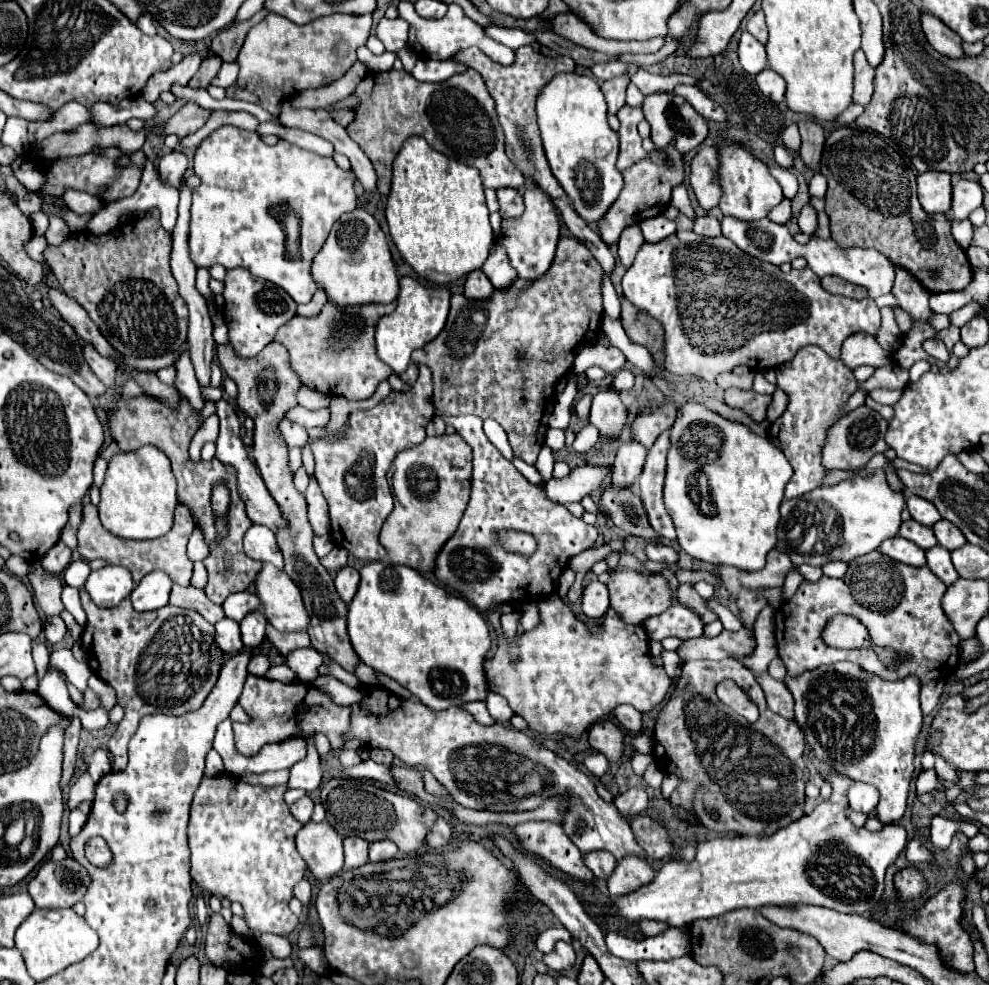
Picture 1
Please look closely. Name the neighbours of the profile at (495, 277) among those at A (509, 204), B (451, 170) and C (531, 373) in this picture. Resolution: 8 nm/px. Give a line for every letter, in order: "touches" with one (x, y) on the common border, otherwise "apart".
A: apart
B: touches (484, 273)
C: touches (507, 288)

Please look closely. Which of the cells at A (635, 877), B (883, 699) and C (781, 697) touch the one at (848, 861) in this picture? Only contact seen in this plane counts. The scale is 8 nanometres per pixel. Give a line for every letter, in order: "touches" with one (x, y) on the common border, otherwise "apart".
A: touches (639, 888)
B: touches (841, 774)
C: apart

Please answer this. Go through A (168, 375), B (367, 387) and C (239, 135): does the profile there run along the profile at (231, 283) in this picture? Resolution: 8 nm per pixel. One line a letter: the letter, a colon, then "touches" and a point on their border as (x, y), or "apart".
A: apart
B: touches (282, 325)
C: touches (267, 281)

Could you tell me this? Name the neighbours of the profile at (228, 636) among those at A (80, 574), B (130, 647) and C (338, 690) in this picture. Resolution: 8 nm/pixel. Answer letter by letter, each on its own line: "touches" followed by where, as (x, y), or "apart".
A: apart
B: touches (215, 642)
C: apart

